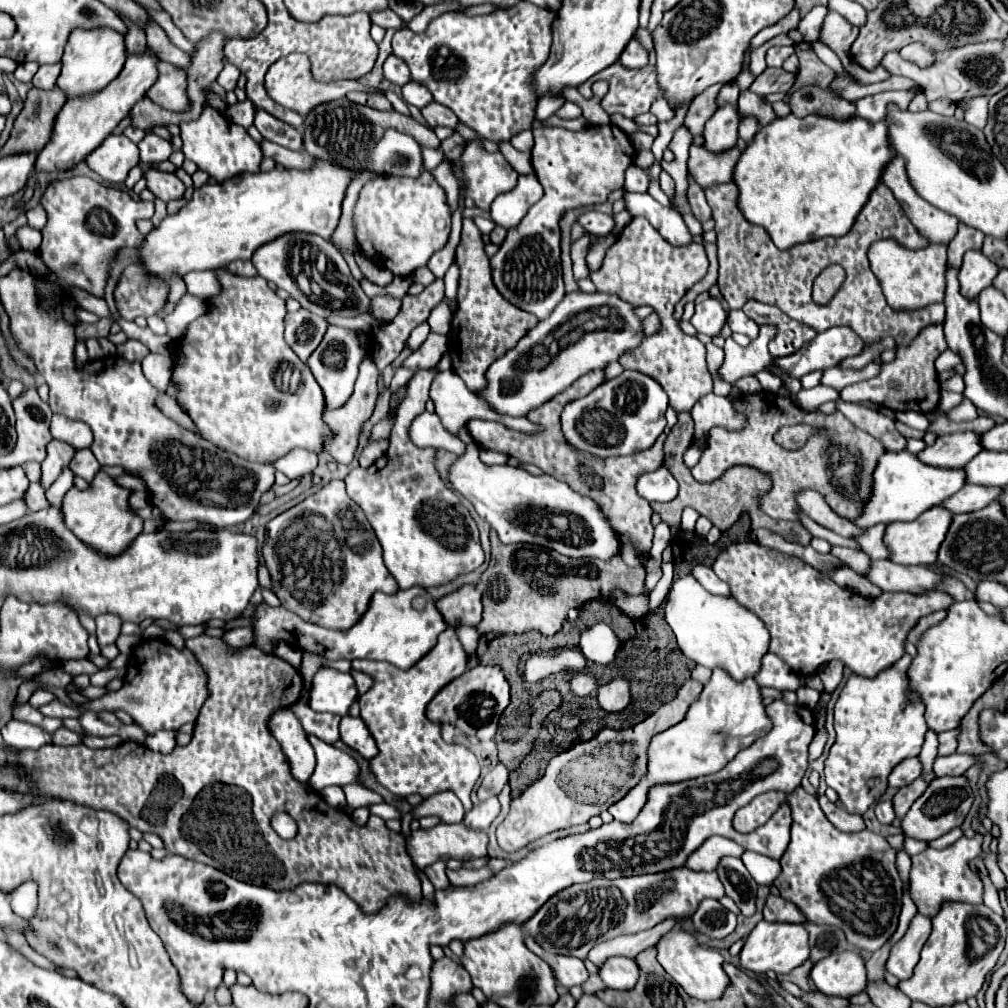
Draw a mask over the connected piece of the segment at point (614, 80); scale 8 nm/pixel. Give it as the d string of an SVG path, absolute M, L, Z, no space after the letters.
M616 61L614 65L606 67L604 71L596 73L594 77L590 77L590 81L584 81L584 83L578 87L580 95L582 95L584 99L592 99L592 83L596 83L596 81L600 81L600 79L608 81L608 93L606 93L606 95L602 97L602 101L600 101L602 109L604 109L608 115L612 115L612 113L622 113L624 117L636 117L636 115L640 115L640 113L646 113L646 111L650 109L650 105L654 103L654 99L662 99L662 97L664 97L660 85L658 85L658 81L656 81L656 69L654 69L654 65L646 65L646 67L642 67L642 69L626 69L626 67L618 65L618 61Z

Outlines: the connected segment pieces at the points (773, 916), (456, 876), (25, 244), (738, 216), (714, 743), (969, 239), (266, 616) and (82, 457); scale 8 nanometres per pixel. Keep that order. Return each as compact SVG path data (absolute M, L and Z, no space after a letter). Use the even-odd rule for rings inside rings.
M770 895L766 901L764 919L766 921L786 921L786 923L808 923L802 917L802 911L792 901L786 901L776 895Z
M482 867L482 869L460 869L460 871L450 871L448 869L448 879L454 887L462 887L462 885L474 885L480 883L484 879L490 879L494 875L494 871L490 867Z
M24 225L24 227L20 227L20 229L18 229L16 239L18 239L20 249L24 249L24 251L38 251L40 241L42 241L40 231L36 231L36 229L28 227L28 225Z
M734 183L714 185L706 189L706 199L712 207L712 217L716 221L718 233L718 287L730 309L742 309L746 301L756 299L760 303L776 305L788 317L812 327L818 333L836 325L846 325L854 329L864 341L876 341L880 337L884 339L892 335L896 337L898 345L908 345L920 333L922 327L944 321L944 303L934 303L926 309L914 311L890 309L876 283L874 273L870 271L868 247L878 239L893 238L900 245L912 250L922 249L930 244L908 221L904 209L886 185L880 183L872 191L870 201L864 205L860 215L856 217L856 223L844 237L826 237L810 241L806 245L794 245L794 249L786 251L780 251L760 225L750 225L750 221L742 217L742 211L738 209L738 187ZM832 263L844 267L846 279L838 293L826 305L818 305L812 301L812 283L820 275L820 271Z
M714 669L710 681L702 687L698 699L690 705L680 725L658 733L648 749L648 775L618 803L610 805L608 813L620 823L632 823L646 803L648 789L656 783L674 783L710 775L726 767L738 751L748 749L756 739L770 733L772 721L762 703L760 685L754 679L742 683L728 677L728 673Z
M962 225L956 233L956 237L950 241L948 245L948 261L952 267L960 267L962 265L962 255L968 249L982 249L982 241L984 235L978 229L970 229L968 225Z
M412 587L406 591L400 589L392 595L374 593L368 611L354 627L346 631L324 629L320 625L300 619L296 613L290 613L284 607L274 609L262 603L254 613L254 631L256 631L254 647L262 649L264 653L272 653L274 641L286 641L302 651L322 655L330 661L374 659L374 661L388 661L400 669L410 669L436 645L436 639L444 629L448 629L448 623L444 621L442 613L438 613L432 595L422 587ZM416 605L424 605L424 609L416 609Z
M82 449L72 459L72 471L78 477L84 477L86 481L92 481L94 475L100 471L100 465L96 463L96 457L90 453L90 449Z

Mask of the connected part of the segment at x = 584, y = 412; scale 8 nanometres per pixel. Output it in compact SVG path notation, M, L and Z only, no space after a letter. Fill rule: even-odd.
M624 371L616 379L604 381L592 393L568 403L562 411L562 431L570 445L598 457L632 455L654 445L666 427L664 411L668 395L644 373Z

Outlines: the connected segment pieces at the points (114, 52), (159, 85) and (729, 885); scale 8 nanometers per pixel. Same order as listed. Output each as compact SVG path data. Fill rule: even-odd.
M94 27L94 29L74 29L70 33L70 41L62 55L62 73L58 77L58 87L68 93L68 97L78 97L86 93L96 93L106 87L118 73L126 61L126 43L124 35L110 27Z
M164 61L158 63L158 71L160 77L146 95L152 97L152 101L156 101L164 109L186 111L186 107L190 105L190 101L186 99L186 73L180 67L174 67Z
M724 857L716 869L720 881L726 887L726 895L738 905L744 917L752 917L756 913L756 881L750 877L742 859Z

